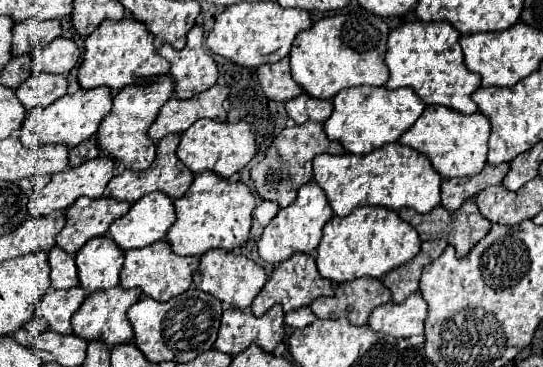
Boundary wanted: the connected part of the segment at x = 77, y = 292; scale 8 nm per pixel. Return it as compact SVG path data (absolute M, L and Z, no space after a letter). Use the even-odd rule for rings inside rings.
M81 286L67 288L67 290L55 290L51 288L37 304L34 315L45 318L51 326L51 330L59 334L71 334L71 316L85 300L85 290Z

